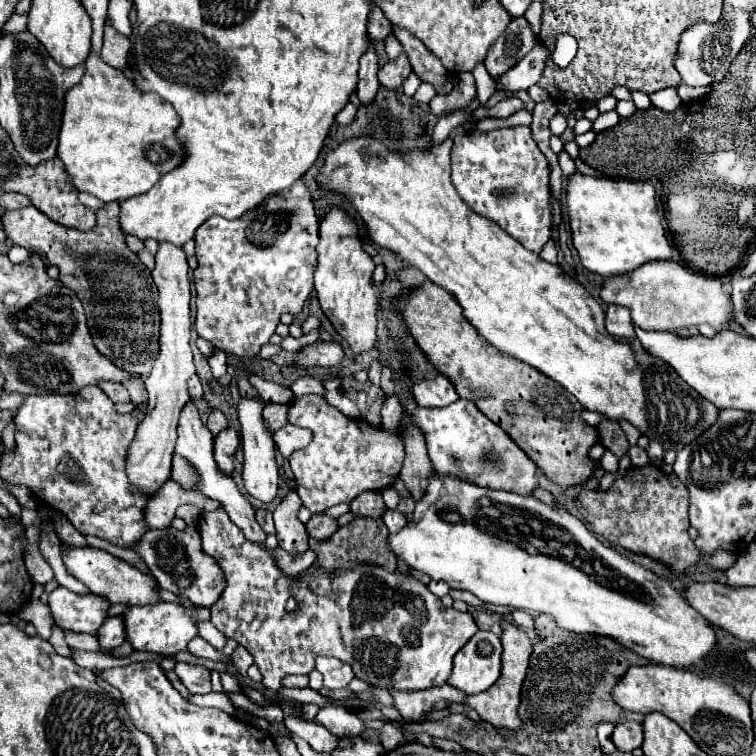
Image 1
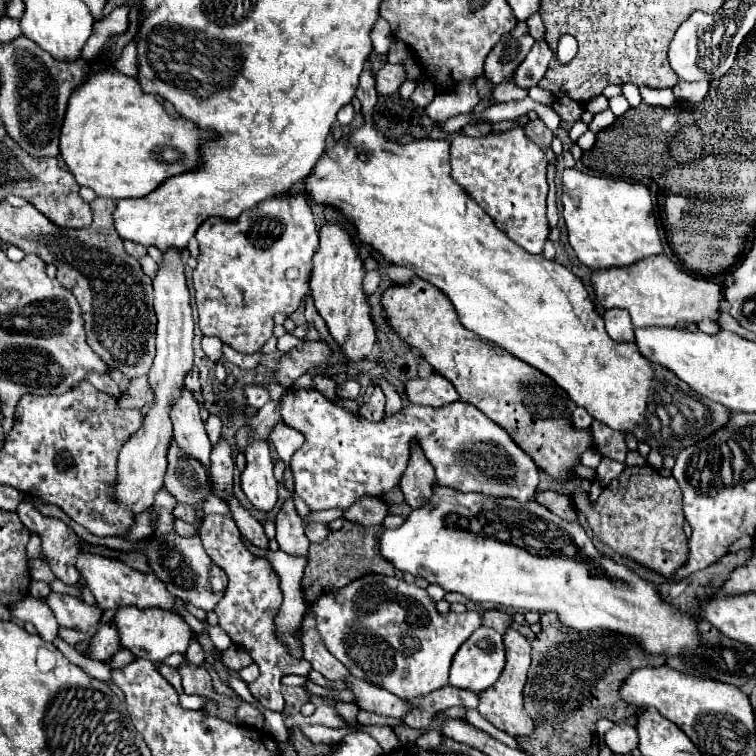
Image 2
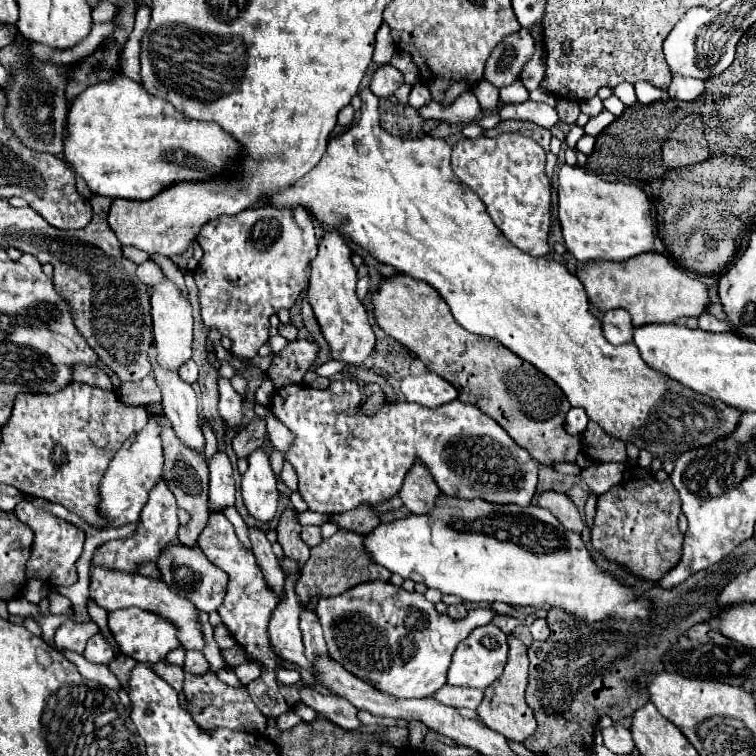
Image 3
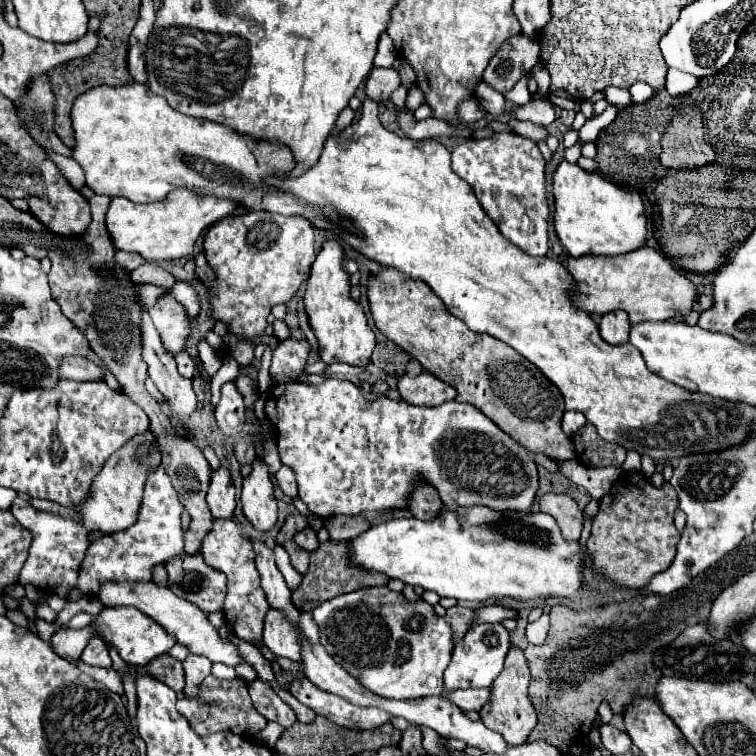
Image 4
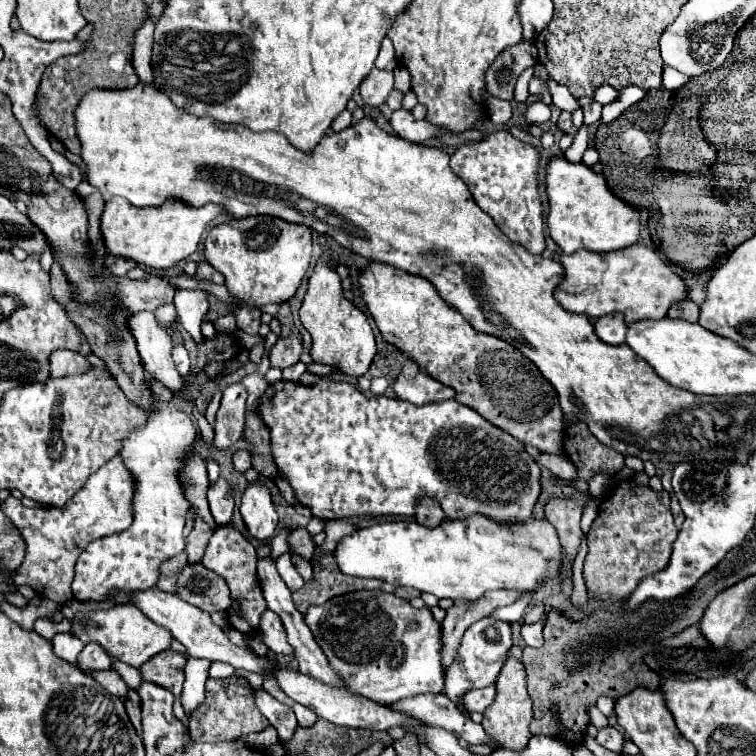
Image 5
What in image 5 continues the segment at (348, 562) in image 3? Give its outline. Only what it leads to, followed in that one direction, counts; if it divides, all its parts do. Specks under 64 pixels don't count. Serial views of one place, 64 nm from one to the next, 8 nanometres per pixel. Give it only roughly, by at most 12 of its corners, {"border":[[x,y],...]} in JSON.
{"border":[[334,552],[314,560],[312,580],[294,592],[302,614],[308,606],[356,590],[378,590],[382,580],[344,576]]}

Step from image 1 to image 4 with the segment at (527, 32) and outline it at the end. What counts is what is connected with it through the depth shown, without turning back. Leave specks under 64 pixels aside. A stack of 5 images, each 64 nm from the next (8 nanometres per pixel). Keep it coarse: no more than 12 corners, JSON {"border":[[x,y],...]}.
{"border":[[508,38],[484,70],[484,82],[510,90],[538,64],[534,38]]}

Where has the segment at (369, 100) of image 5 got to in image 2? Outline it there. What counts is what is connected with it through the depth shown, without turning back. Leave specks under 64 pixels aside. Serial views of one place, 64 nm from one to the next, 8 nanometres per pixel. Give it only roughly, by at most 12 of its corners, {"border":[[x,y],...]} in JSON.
{"border":[[384,64],[376,72],[378,94],[394,94],[406,80],[402,64]]}

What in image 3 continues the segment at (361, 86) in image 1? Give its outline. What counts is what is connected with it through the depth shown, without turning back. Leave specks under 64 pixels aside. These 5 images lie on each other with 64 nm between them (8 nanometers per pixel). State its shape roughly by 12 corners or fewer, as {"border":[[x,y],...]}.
{"border":[[360,122],[306,206],[428,282],[572,406],[652,456],[736,428],[614,346],[582,282],[496,228],[442,138]]}

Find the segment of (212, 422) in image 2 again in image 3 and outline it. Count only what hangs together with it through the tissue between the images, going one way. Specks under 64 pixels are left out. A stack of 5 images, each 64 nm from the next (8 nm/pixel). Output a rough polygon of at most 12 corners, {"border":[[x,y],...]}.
{"border":[[202,422],[206,436],[206,458],[218,450],[216,432],[208,422]]}

